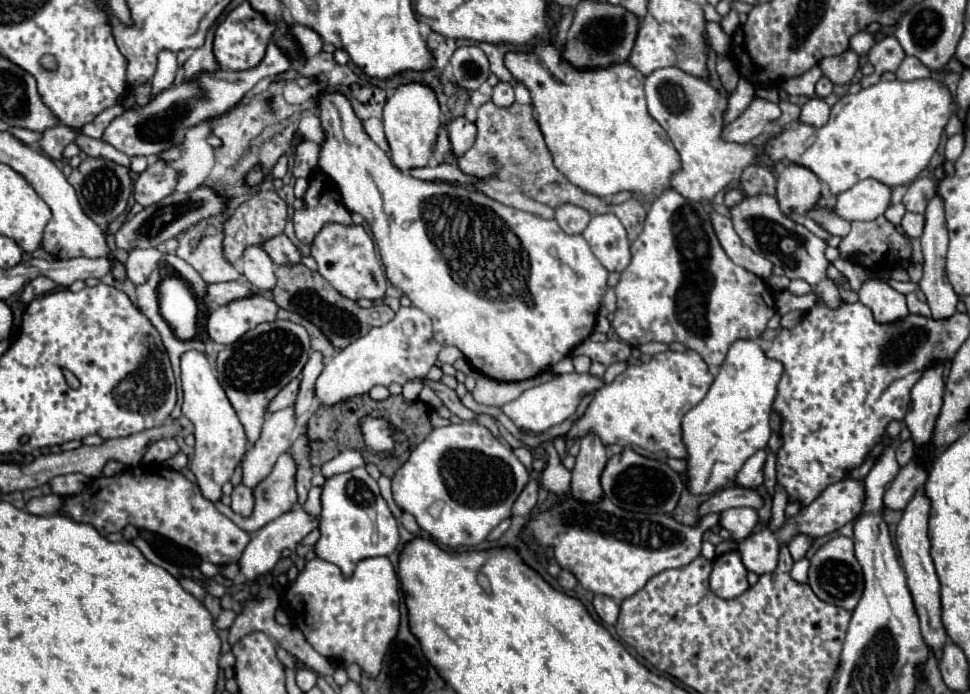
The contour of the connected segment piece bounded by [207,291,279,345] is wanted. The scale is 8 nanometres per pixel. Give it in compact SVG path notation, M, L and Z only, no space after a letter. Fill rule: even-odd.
M269 291L255 293L243 299L235 299L215 311L211 311L207 321L209 337L215 343L231 345L249 329L275 321L277 317L277 303L271 299Z

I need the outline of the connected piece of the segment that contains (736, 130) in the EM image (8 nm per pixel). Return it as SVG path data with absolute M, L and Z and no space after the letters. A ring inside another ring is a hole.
M755 97L741 117L737 117L733 123L723 127L723 133L721 133L723 141L739 143L739 145L749 143L751 139L763 133L769 121L779 119L779 115L781 115L781 109L777 107L777 103Z

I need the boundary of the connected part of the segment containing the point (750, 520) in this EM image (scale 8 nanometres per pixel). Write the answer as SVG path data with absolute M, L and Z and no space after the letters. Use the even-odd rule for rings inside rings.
M751 507L727 509L719 517L719 525L731 533L731 539L735 543L741 543L743 539L747 539L747 535L753 533L757 525L757 511Z

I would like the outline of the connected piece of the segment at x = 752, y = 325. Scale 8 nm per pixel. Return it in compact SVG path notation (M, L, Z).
M665 189L649 207L645 229L631 245L631 263L621 271L615 287L617 313L613 317L615 333L633 347L643 343L679 341L699 353L707 365L721 365L735 339L757 339L767 321L775 315L775 297L767 283L747 269L735 265L719 245L709 213L701 203L685 199L675 189Z

